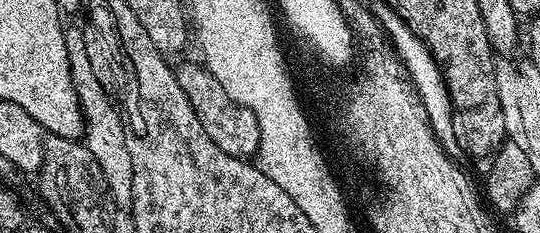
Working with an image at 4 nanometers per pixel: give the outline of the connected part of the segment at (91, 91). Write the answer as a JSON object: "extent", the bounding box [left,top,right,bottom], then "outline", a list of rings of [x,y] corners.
{"extent":[65,30,133,211],"outline":[[[65,30],[65,47],[69,57],[69,67],[73,73],[76,95],[79,96],[81,112],[85,118],[85,133],[83,141],[85,146],[95,156],[99,169],[103,171],[103,180],[107,180],[107,188],[113,197],[113,205],[118,211],[132,211],[133,197],[131,196],[131,152],[127,152],[127,126],[121,119],[119,111],[113,107],[114,99],[105,93],[103,87],[97,83],[95,75],[91,72],[91,63],[83,49],[83,40],[78,33]]]}

